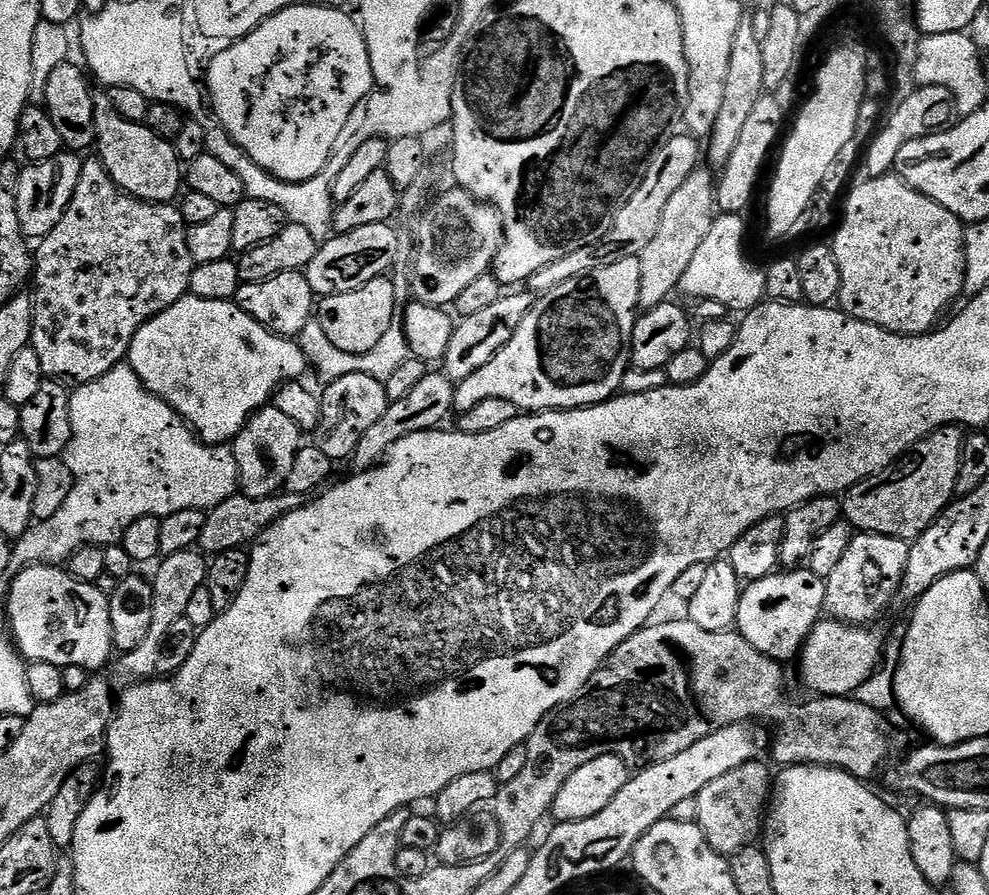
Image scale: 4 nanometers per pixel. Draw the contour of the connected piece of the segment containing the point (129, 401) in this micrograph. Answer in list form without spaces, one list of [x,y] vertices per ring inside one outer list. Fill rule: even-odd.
[[[125,362],[116,365],[116,367],[111,368],[106,374],[102,374],[102,378],[92,380],[88,384],[79,385],[75,391],[71,393],[72,401],[70,402],[72,437],[68,443],[68,449],[62,457],[74,481],[70,490],[70,498],[66,498],[66,502],[62,502],[62,510],[58,510],[58,514],[54,514],[54,518],[33,523],[32,527],[26,530],[26,534],[22,534],[13,543],[12,557],[10,558],[10,566],[8,567],[9,573],[18,573],[33,564],[63,565],[69,556],[73,556],[79,548],[85,546],[119,544],[123,541],[124,531],[138,518],[146,518],[147,516],[163,518],[170,514],[178,514],[178,510],[194,510],[195,508],[211,510],[222,502],[226,502],[226,498],[237,495],[240,475],[238,474],[238,466],[236,465],[236,459],[231,447],[219,444],[205,444],[165,400],[158,398],[153,392],[146,390],[146,386],[140,381],[139,374],[128,363]]]

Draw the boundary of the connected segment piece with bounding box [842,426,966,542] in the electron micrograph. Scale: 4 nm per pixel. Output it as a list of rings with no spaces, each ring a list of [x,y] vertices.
[[[956,426],[937,428],[930,435],[924,436],[910,451],[904,453],[899,460],[893,462],[883,472],[877,472],[875,476],[868,476],[843,493],[843,519],[849,520],[857,533],[873,532],[909,542],[915,540],[943,514],[944,509],[952,503],[956,496],[960,449],[963,448],[965,439],[965,433]]]

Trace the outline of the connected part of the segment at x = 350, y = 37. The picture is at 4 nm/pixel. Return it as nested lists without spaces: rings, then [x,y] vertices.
[[[305,8],[286,12],[284,15],[276,16],[276,19],[264,24],[255,35],[247,35],[237,44],[229,44],[221,47],[220,53],[213,55],[212,60],[212,94],[210,90],[210,107],[219,125],[231,137],[233,143],[246,153],[262,170],[275,176],[279,180],[288,181],[290,184],[302,183],[304,180],[312,179],[327,166],[338,146],[336,135],[340,132],[348,112],[351,112],[353,104],[364,92],[374,87],[368,56],[366,55],[366,42],[362,42],[362,33],[353,27],[353,23],[337,12],[328,11],[305,11]]]

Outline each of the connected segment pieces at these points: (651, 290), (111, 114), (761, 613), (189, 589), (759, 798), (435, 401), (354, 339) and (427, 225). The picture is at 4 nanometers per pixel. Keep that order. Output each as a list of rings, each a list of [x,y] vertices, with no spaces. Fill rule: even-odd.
[[[701,166],[682,182],[682,187],[670,198],[666,210],[662,214],[662,222],[658,226],[658,234],[646,250],[638,253],[642,266],[642,290],[640,291],[640,307],[647,310],[659,304],[669,303],[668,296],[679,289],[682,274],[686,274],[686,266],[694,262],[694,254],[698,246],[706,242],[706,234],[710,234],[712,221],[717,215],[716,186],[717,177],[707,167]]]
[[[108,94],[96,96],[95,125],[95,147],[100,148],[98,158],[119,188],[137,200],[147,200],[150,204],[166,204],[181,195],[182,161],[176,155],[173,141],[162,139],[147,123],[135,124],[122,118],[122,114],[114,110],[111,95]]]
[[[797,566],[791,570],[776,570],[761,580],[753,580],[741,591],[735,631],[739,632],[742,638],[746,638],[746,642],[750,642],[754,650],[766,654],[771,660],[795,661],[800,655],[800,649],[807,642],[808,635],[822,619],[827,589],[825,577],[814,574],[806,566]]]
[[[196,550],[170,554],[163,557],[156,566],[156,577],[151,577],[150,580],[154,594],[154,622],[150,622],[150,634],[146,634],[146,639],[142,646],[138,646],[138,650],[123,653],[119,657],[121,670],[132,676],[128,678],[156,676],[158,650],[162,646],[162,638],[166,638],[166,630],[170,630],[170,625],[178,622],[178,618],[186,614],[186,606],[190,602],[190,597],[194,595],[194,590],[205,587],[208,579],[208,560]]]
[[[751,760],[746,766],[738,766],[738,770],[730,770],[730,774],[722,774],[722,778],[714,778],[706,790],[699,792],[695,823],[706,834],[710,846],[729,858],[738,850],[753,847],[761,839],[773,787],[774,772],[764,762]]]
[[[440,370],[429,371],[428,376],[422,378],[422,382],[418,382],[418,386],[414,386],[414,390],[410,390],[410,394],[406,394],[406,398],[391,401],[386,414],[382,414],[382,418],[378,418],[377,424],[363,436],[362,442],[358,442],[358,450],[354,450],[354,454],[350,458],[353,469],[356,472],[367,472],[368,469],[375,468],[377,464],[381,463],[385,459],[386,453],[402,438],[406,438],[410,434],[439,429],[443,425],[440,423],[448,415],[453,415],[456,406],[455,393],[456,384],[453,377]]]
[[[388,278],[366,282],[366,286],[350,290],[350,294],[323,297],[318,304],[318,319],[322,330],[326,330],[326,338],[346,354],[366,354],[374,350],[397,316],[396,288]]]
[[[452,186],[449,192],[444,192],[432,205],[427,205],[428,210],[424,217],[420,220],[420,233],[416,236],[416,261],[412,264],[412,292],[417,301],[422,304],[429,304],[435,308],[447,309],[449,306],[455,305],[458,294],[462,294],[462,290],[466,290],[466,286],[470,286],[478,278],[482,278],[482,274],[486,274],[496,263],[496,256],[500,253],[500,246],[504,242],[504,223],[498,214],[498,210],[493,208],[490,204],[485,204],[483,200],[478,199],[477,196],[470,195],[465,188],[459,186]]]

